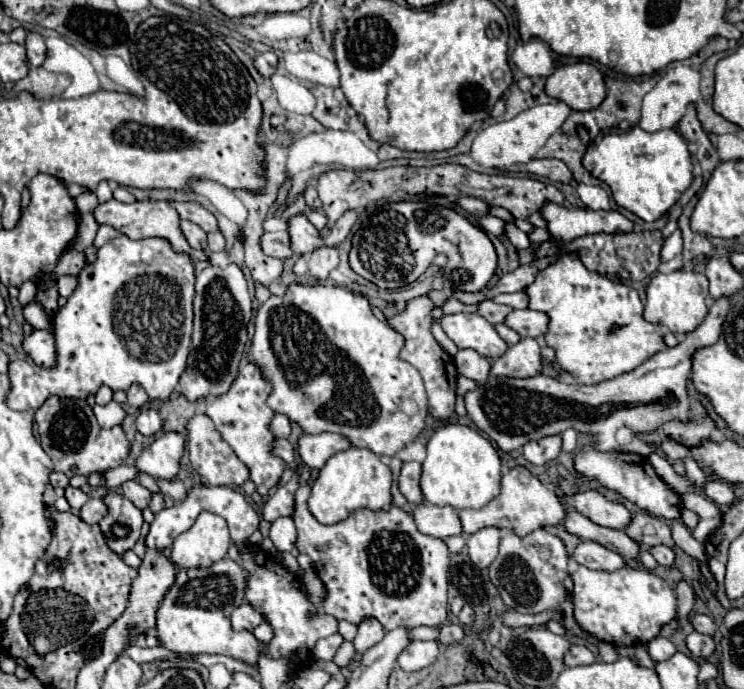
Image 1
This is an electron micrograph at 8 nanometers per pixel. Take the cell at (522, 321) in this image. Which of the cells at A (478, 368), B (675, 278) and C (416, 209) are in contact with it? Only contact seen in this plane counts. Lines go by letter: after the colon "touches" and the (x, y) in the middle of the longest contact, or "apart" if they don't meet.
A: apart
B: apart
C: apart

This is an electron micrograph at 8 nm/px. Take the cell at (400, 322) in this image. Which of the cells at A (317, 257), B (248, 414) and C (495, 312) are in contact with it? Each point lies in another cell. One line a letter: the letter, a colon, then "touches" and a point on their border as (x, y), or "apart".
A: apart
B: apart
C: apart

